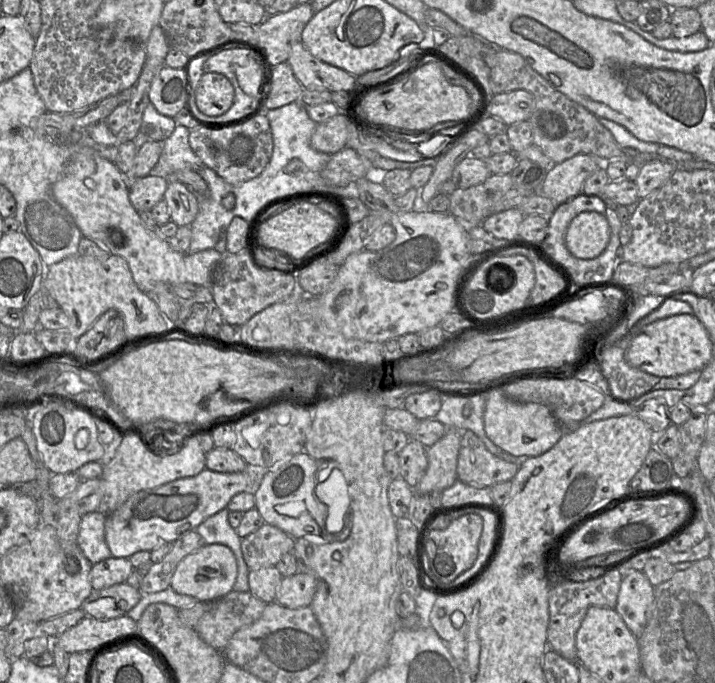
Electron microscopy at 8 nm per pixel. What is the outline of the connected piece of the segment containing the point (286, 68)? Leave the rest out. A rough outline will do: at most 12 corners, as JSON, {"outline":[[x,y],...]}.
{"outline":[[288,62],[270,71],[262,110],[299,102],[303,90]]}

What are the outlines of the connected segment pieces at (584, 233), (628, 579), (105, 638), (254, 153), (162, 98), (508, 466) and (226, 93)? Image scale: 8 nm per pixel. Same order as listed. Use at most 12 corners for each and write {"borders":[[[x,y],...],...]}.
{"borders":[[[584,211],[569,224],[565,244],[579,259],[606,249],[605,214]],[[643,571],[623,576],[614,609],[637,639],[654,586]],[[128,615],[86,616],[53,639],[69,654],[91,652],[136,630]],[[264,114],[190,130],[189,145],[229,184],[262,173],[273,152]],[[163,65],[149,101],[174,118],[189,99],[183,70]],[[462,430],[458,480],[475,488],[511,481],[519,467]],[[204,73],[196,105],[220,117],[233,105],[234,87],[220,73]]]}

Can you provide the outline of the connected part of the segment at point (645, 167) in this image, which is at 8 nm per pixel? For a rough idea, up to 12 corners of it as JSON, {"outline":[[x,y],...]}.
{"outline":[[667,159],[640,166],[635,179],[639,199],[662,186],[676,170]]}

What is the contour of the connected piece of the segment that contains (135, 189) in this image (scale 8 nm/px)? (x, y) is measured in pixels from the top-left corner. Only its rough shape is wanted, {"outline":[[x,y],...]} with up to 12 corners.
{"outline":[[147,175],[130,183],[129,200],[138,212],[164,198],[169,181]]}

